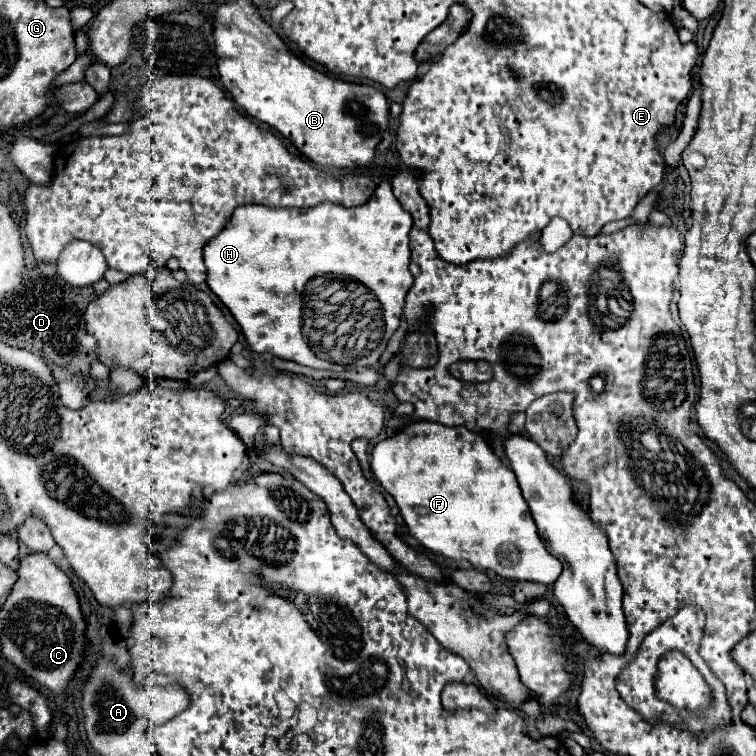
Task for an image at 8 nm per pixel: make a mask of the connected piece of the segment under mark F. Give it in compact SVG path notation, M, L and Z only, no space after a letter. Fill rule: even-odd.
M415 422L401 428L393 438L375 444L371 452L371 470L381 486L395 498L409 532L431 552L443 554L455 562L467 560L479 570L491 570L501 578L515 582L553 584L561 574L561 564L541 542L529 506L519 492L517 478L475 432L463 426L443 426Z

